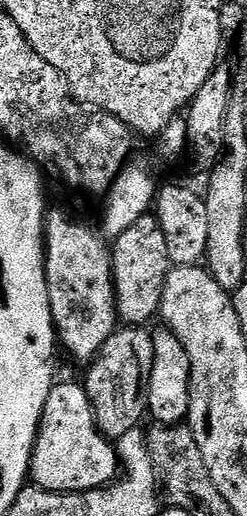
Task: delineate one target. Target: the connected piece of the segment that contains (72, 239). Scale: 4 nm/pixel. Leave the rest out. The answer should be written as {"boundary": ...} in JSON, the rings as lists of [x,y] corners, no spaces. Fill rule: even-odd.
{"boundary":[[[63,210],[48,214],[45,223],[45,278],[56,340],[77,361],[88,363],[119,328],[113,290],[111,245],[100,228],[76,221]]]}

